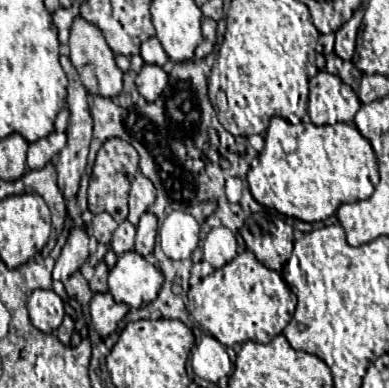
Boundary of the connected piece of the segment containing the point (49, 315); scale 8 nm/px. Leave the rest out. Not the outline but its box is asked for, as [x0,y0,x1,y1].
[27,290,63,332]

